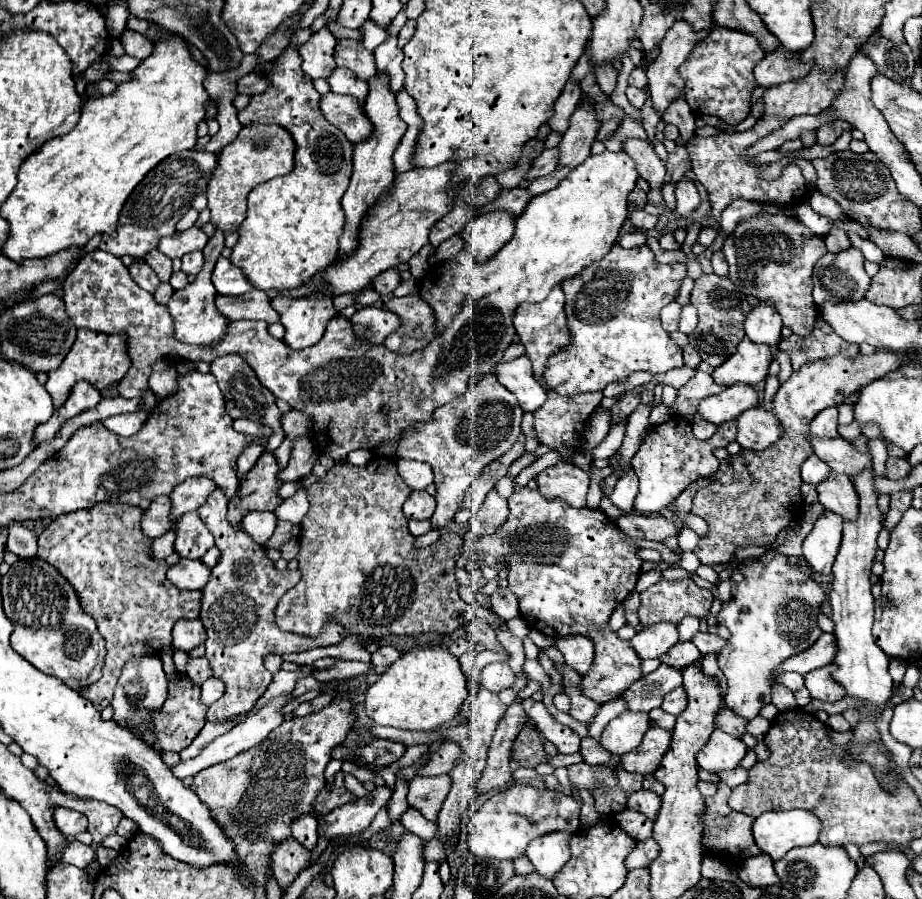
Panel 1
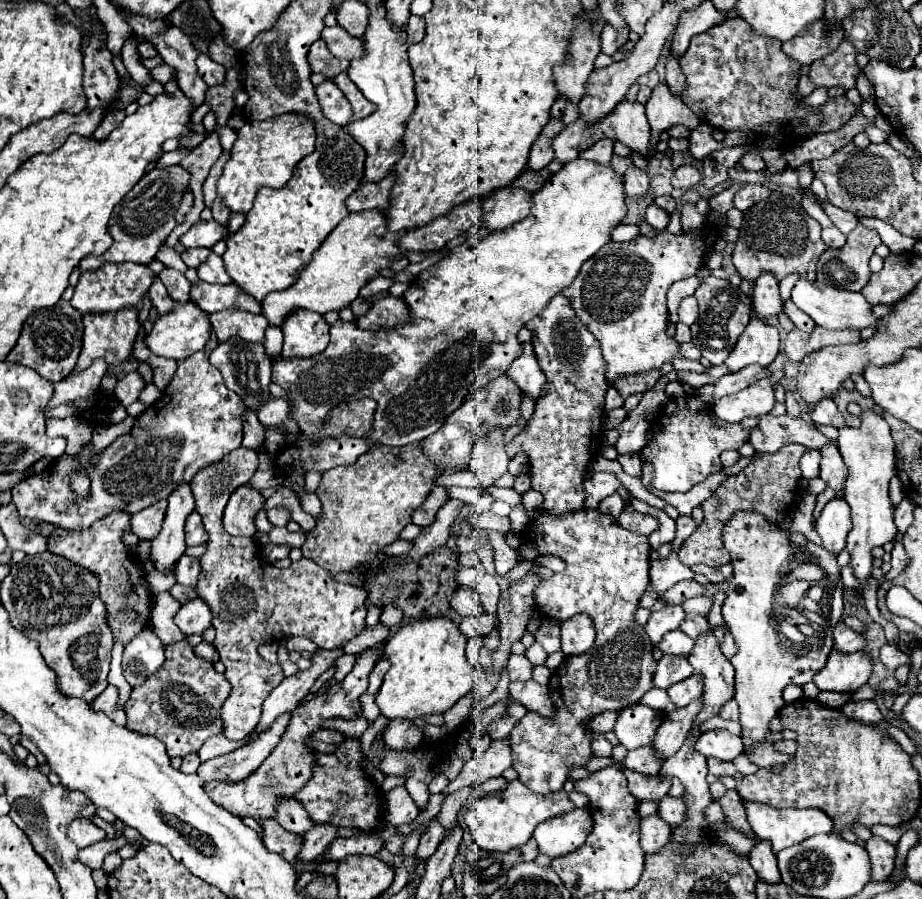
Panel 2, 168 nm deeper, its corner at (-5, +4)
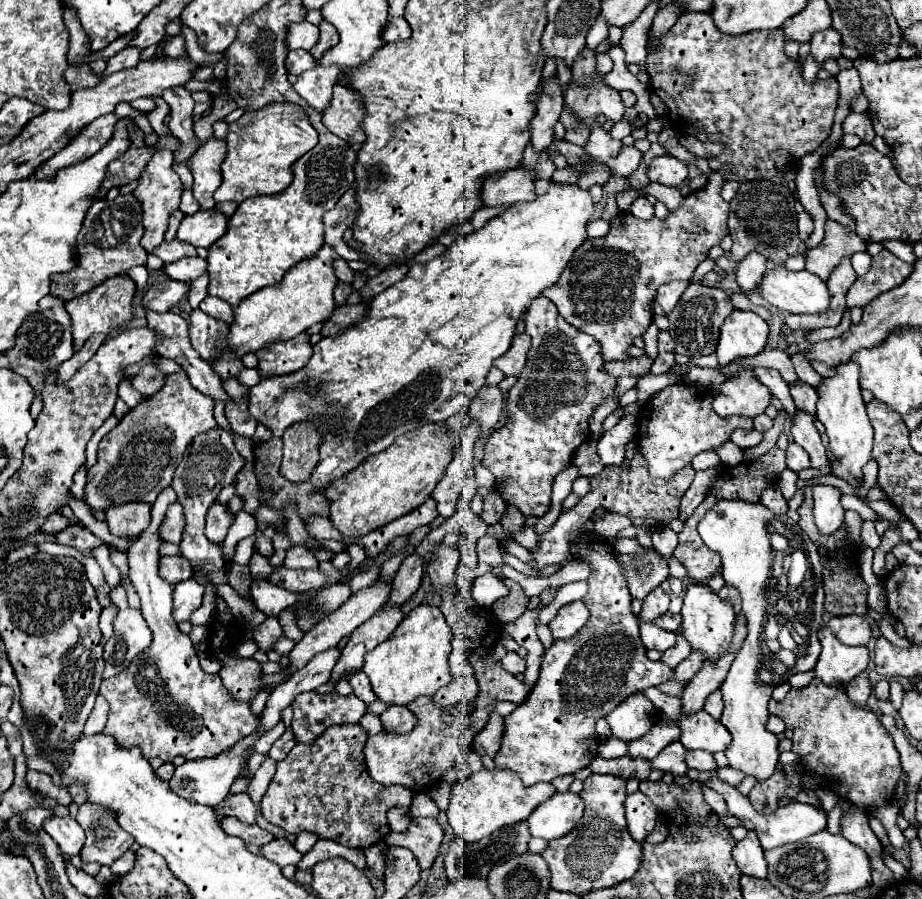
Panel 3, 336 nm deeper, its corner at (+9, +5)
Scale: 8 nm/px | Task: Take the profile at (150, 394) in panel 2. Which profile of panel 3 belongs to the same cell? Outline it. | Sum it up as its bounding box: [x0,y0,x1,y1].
[131,363,165,397]

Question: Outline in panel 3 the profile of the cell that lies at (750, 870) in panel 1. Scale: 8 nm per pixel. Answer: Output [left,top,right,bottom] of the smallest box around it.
[733,831,767,879]

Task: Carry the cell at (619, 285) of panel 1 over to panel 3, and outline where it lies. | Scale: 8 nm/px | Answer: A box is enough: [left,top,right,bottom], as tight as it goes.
[541,171,729,361]

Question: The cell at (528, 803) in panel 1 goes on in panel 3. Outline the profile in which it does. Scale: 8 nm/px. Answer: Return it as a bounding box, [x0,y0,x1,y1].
[447,767,555,843]

